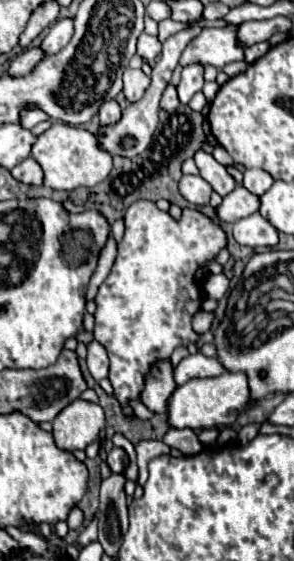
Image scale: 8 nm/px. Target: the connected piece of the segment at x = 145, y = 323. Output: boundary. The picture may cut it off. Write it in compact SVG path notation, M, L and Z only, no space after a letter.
M135 201L125 213L125 235L119 243L119 253L109 277L101 283L95 297L95 341L99 341L111 359L109 381L113 385L115 399L121 403L121 411L125 417L135 419L135 411L129 405L131 401L141 401L139 393L143 393L143 381L151 371L155 361L169 359L177 347L187 347L189 343L199 341L199 333L193 331L191 321L195 313L201 311L203 305L203 285L205 279L197 279L197 269L209 261L215 261L221 249L227 247L225 231L201 213L195 207L185 207L181 219L173 219L167 211L157 209L153 201Z

